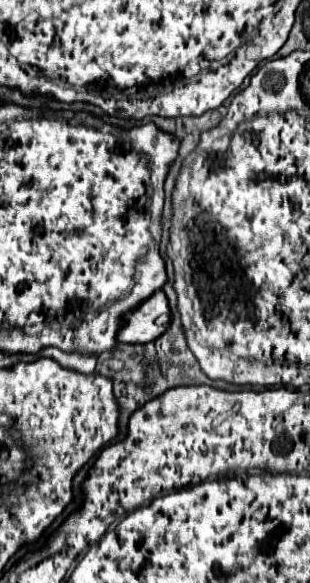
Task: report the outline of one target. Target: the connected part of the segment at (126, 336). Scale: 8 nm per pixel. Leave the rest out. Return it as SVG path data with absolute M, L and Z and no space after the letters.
M157 290L147 298L147 302L137 306L137 310L125 314L121 330L117 334L117 342L127 344L153 342L153 338L159 338L169 328L169 324L171 312L167 296L163 290Z

